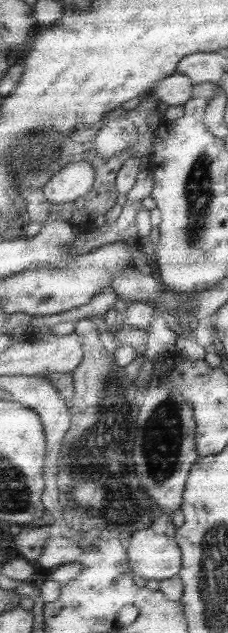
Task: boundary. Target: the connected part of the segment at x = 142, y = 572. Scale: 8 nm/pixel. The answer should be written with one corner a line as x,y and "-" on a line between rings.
141,530
135,532
131,538
131,544
127,548
129,556
129,566
133,568
135,576
145,578
147,582
163,582
169,580
171,576
179,576
181,570
181,546
177,546
175,538
169,540
165,534
153,534
153,530

